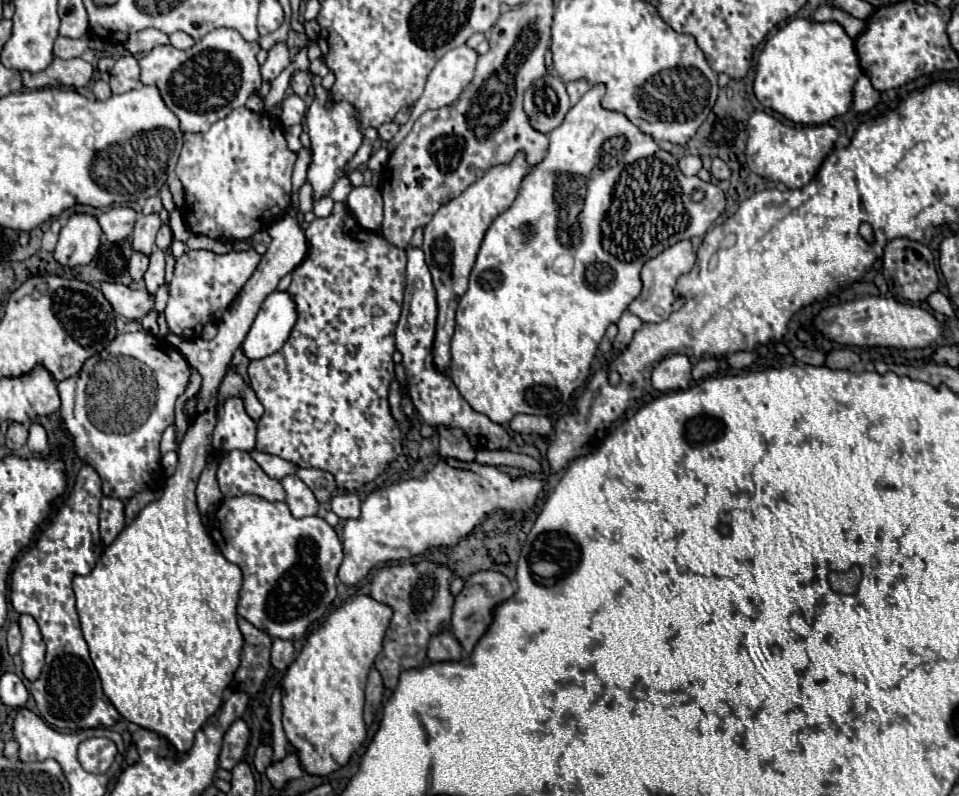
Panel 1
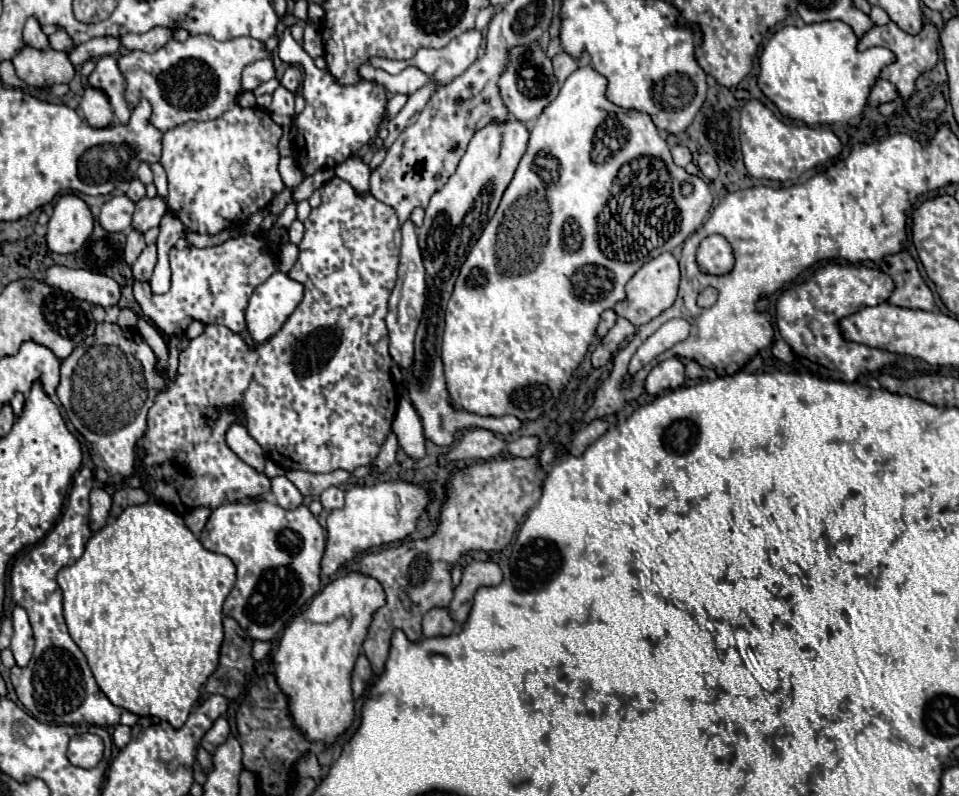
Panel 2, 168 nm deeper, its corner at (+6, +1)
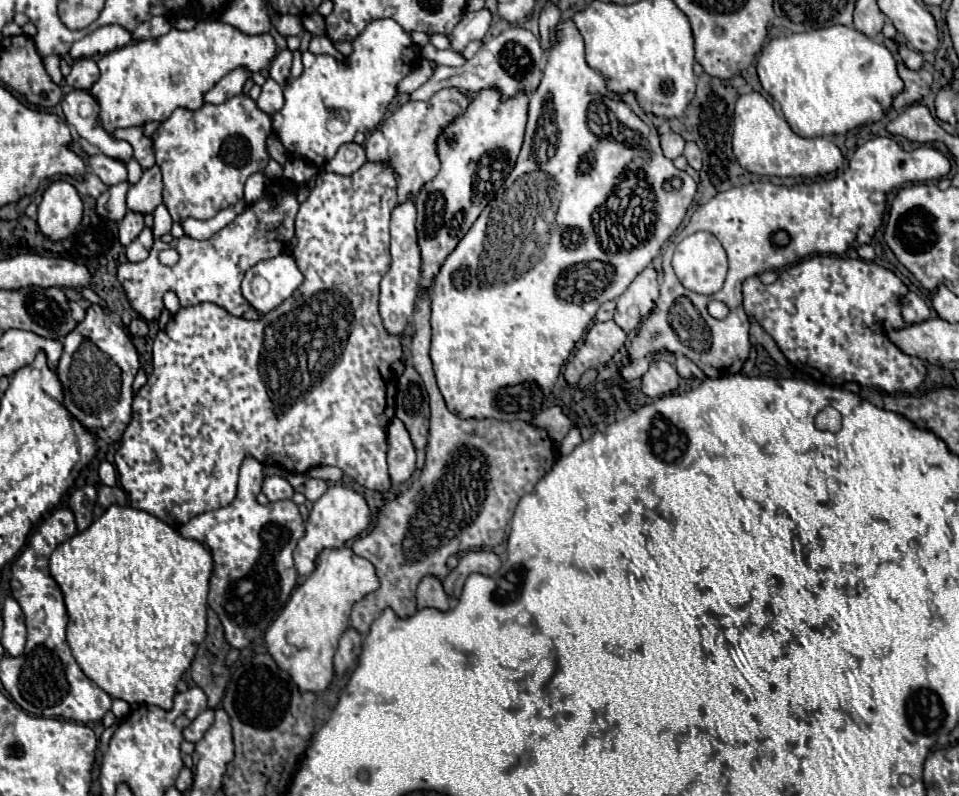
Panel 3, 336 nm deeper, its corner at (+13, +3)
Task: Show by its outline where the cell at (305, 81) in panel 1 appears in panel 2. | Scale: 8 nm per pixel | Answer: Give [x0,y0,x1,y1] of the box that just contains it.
[280,65,302,93]

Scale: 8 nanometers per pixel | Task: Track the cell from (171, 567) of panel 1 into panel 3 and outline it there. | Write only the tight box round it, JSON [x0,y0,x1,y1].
[49,505,213,709]

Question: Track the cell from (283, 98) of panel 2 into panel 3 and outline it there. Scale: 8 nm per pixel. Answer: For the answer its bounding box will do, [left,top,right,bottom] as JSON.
[257,77,285,115]

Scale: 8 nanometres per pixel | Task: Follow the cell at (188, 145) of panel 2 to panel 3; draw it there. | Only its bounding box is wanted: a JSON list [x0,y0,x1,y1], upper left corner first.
[153,95,273,223]

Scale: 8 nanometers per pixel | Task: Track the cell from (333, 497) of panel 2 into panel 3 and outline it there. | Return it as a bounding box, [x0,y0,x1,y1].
[303,479,329,501]

